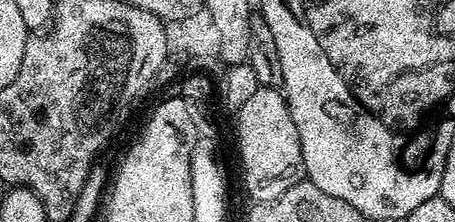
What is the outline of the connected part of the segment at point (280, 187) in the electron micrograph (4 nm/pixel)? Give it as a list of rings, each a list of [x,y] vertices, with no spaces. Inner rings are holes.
[[[262,86],[242,104],[240,110],[235,111],[236,118],[236,142],[240,145],[240,166],[244,169],[244,186],[248,189],[248,194],[252,197],[253,203],[274,200],[286,192],[294,184],[302,181],[302,144],[298,140],[298,128],[290,116],[288,101],[284,99],[283,93],[279,89]]]

